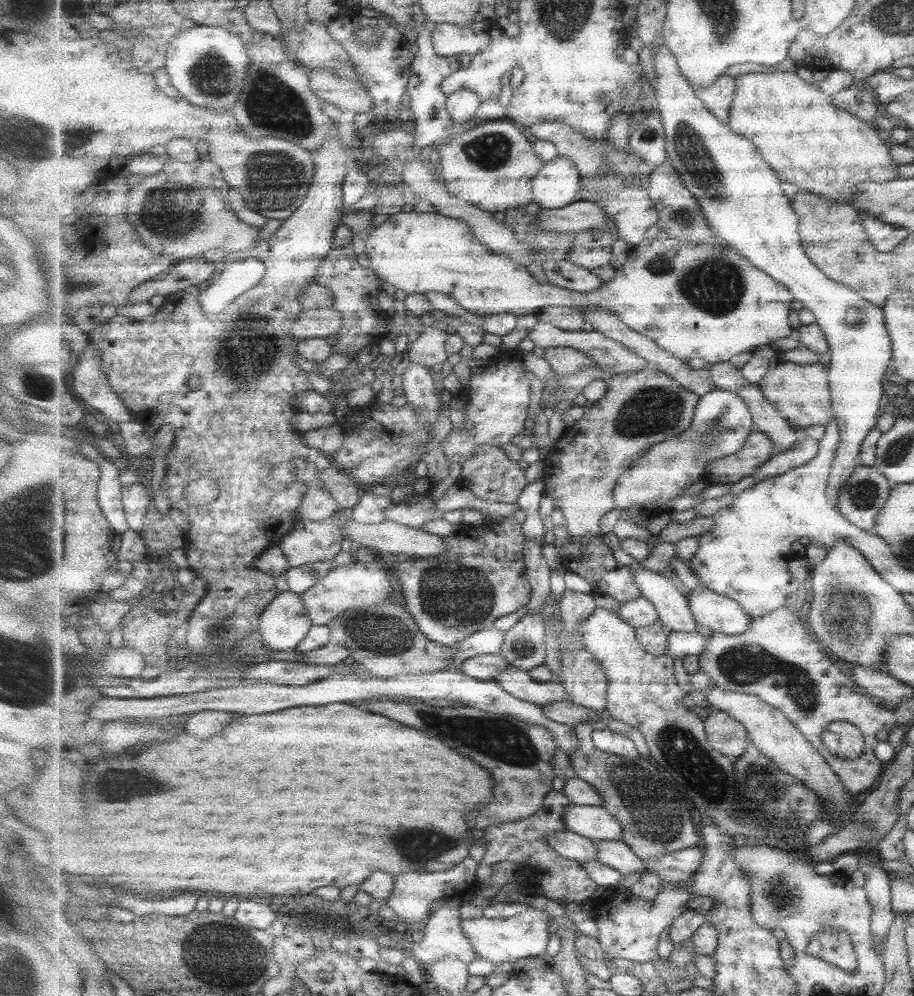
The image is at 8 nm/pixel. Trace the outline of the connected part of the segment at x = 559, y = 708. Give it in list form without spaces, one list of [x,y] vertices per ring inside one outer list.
[[[571,701],[563,702],[551,702],[543,707],[545,714],[555,720],[555,722],[560,722],[561,724],[566,724],[569,726],[577,726],[582,722],[601,722],[601,720],[611,719],[607,708],[602,711],[594,711],[590,708],[585,708]]]

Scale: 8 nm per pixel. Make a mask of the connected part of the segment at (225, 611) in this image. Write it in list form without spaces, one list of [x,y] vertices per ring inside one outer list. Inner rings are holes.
[[[355,131],[354,135],[351,137],[343,138],[340,136],[332,136],[332,138],[328,138],[328,140],[325,141],[322,148],[313,153],[316,173],[310,192],[306,196],[306,200],[286,221],[283,222],[273,235],[268,239],[264,239],[247,251],[249,257],[258,258],[258,260],[261,260],[261,262],[265,264],[266,274],[257,286],[252,290],[245,292],[242,296],[239,296],[239,298],[231,304],[231,312],[227,312],[227,314],[203,314],[203,310],[201,310],[201,306],[199,306],[199,300],[197,300],[199,294],[203,292],[203,284],[199,284],[199,286],[193,286],[193,288],[190,287],[181,290],[180,292],[177,292],[177,294],[171,294],[166,298],[167,302],[162,307],[163,310],[159,310],[159,312],[149,316],[149,318],[145,318],[145,320],[133,320],[133,318],[125,318],[125,316],[115,316],[115,318],[111,318],[109,322],[83,322],[84,326],[87,326],[87,324],[93,324],[93,326],[95,326],[95,324],[103,324],[103,326],[97,328],[97,330],[85,330],[85,332],[91,332],[91,340],[93,340],[93,344],[101,350],[101,362],[104,371],[107,372],[107,374],[109,374],[108,377],[111,378],[110,385],[112,386],[112,389],[121,396],[123,402],[127,403],[127,407],[131,409],[131,413],[133,413],[133,417],[135,417],[134,420],[144,424],[146,427],[157,426],[160,428],[170,424],[175,431],[174,446],[164,458],[166,473],[163,478],[162,486],[164,487],[164,490],[166,490],[170,506],[172,508],[177,508],[179,512],[182,512],[189,523],[189,529],[184,534],[185,543],[183,547],[187,551],[187,559],[189,559],[189,565],[191,565],[190,568],[196,572],[198,577],[206,580],[205,594],[199,600],[186,622],[187,631],[185,643],[188,648],[190,648],[191,652],[197,654],[197,656],[211,656],[211,654],[219,654],[219,652],[227,654],[227,652],[229,652],[233,646],[237,646],[243,638],[247,638],[249,634],[253,634],[253,632],[258,630],[263,612],[265,612],[265,609],[280,595],[276,585],[276,577],[259,572],[253,565],[255,565],[255,562],[267,549],[279,545],[283,540],[283,537],[294,532],[294,529],[300,524],[298,522],[298,508],[303,502],[306,489],[304,489],[299,482],[292,484],[278,481],[272,474],[274,468],[279,463],[289,462],[294,458],[302,458],[307,460],[307,462],[316,464],[316,467],[320,470],[320,476],[321,474],[324,474],[324,476],[321,477],[321,480],[323,481],[325,488],[332,492],[332,495],[341,508],[353,509],[354,506],[357,506],[362,495],[361,488],[357,486],[358,481],[355,480],[354,476],[341,471],[340,466],[322,450],[311,448],[311,446],[305,444],[302,439],[303,433],[294,427],[293,418],[298,414],[295,401],[299,399],[299,395],[303,395],[303,393],[307,393],[307,391],[313,391],[313,384],[311,384],[311,380],[309,380],[309,374],[307,374],[307,371],[302,370],[297,366],[297,362],[295,362],[300,340],[295,340],[295,338],[291,336],[293,325],[297,323],[299,315],[304,312],[303,306],[301,306],[301,295],[305,293],[305,289],[307,289],[309,285],[315,284],[317,271],[319,271],[319,267],[323,265],[323,259],[325,259],[332,250],[331,244],[333,244],[335,230],[337,230],[339,224],[343,223],[342,218],[345,215],[346,208],[343,187],[344,182],[346,181],[346,174],[350,169],[347,166],[348,158],[351,156],[348,152],[351,151],[352,147],[355,149],[357,148],[356,144],[358,143],[359,135],[360,134]],[[191,376],[198,376],[198,379],[200,380],[200,385],[196,389],[187,388],[187,378],[191,378]],[[200,478],[211,478],[217,482],[220,495],[215,502],[208,504],[207,506],[191,506],[185,500],[186,486],[195,479]]]

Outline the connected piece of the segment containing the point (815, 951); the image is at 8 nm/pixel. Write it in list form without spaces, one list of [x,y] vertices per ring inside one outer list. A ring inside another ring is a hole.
[[[841,928],[823,930],[814,936],[808,948],[811,955],[830,962],[852,974],[859,969],[854,942]]]

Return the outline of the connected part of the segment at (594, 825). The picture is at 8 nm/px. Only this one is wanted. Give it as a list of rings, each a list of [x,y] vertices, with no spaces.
[[[573,804],[573,807],[567,809],[563,820],[567,823],[567,830],[594,841],[624,838],[623,825],[603,805]]]

